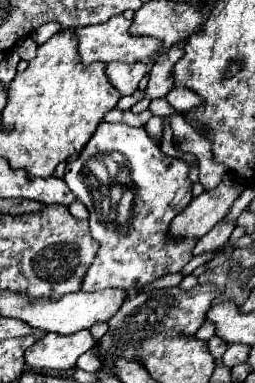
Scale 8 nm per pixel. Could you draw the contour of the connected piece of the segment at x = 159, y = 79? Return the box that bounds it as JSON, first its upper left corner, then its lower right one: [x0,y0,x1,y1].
[116,44,182,110]

